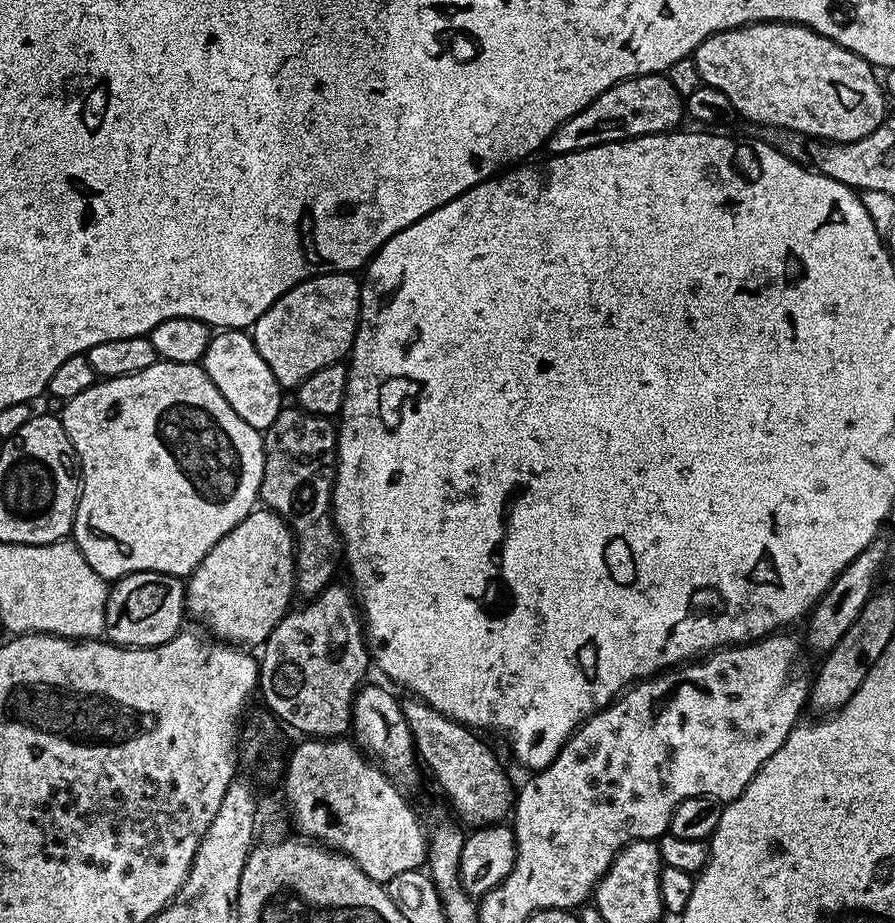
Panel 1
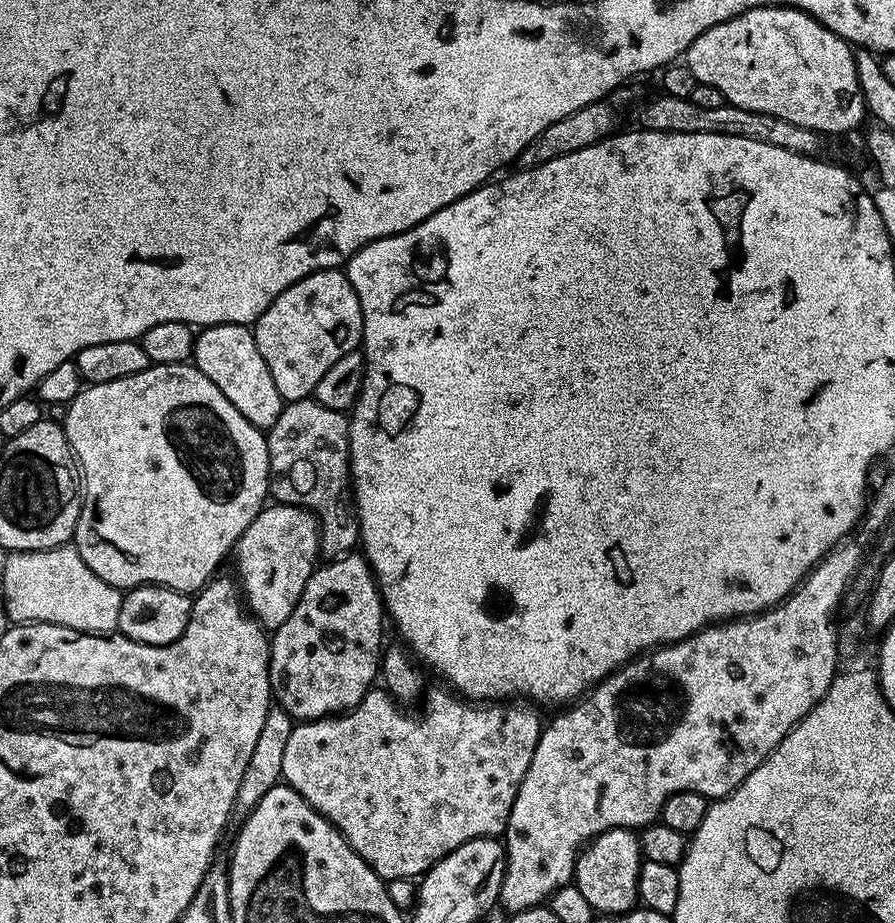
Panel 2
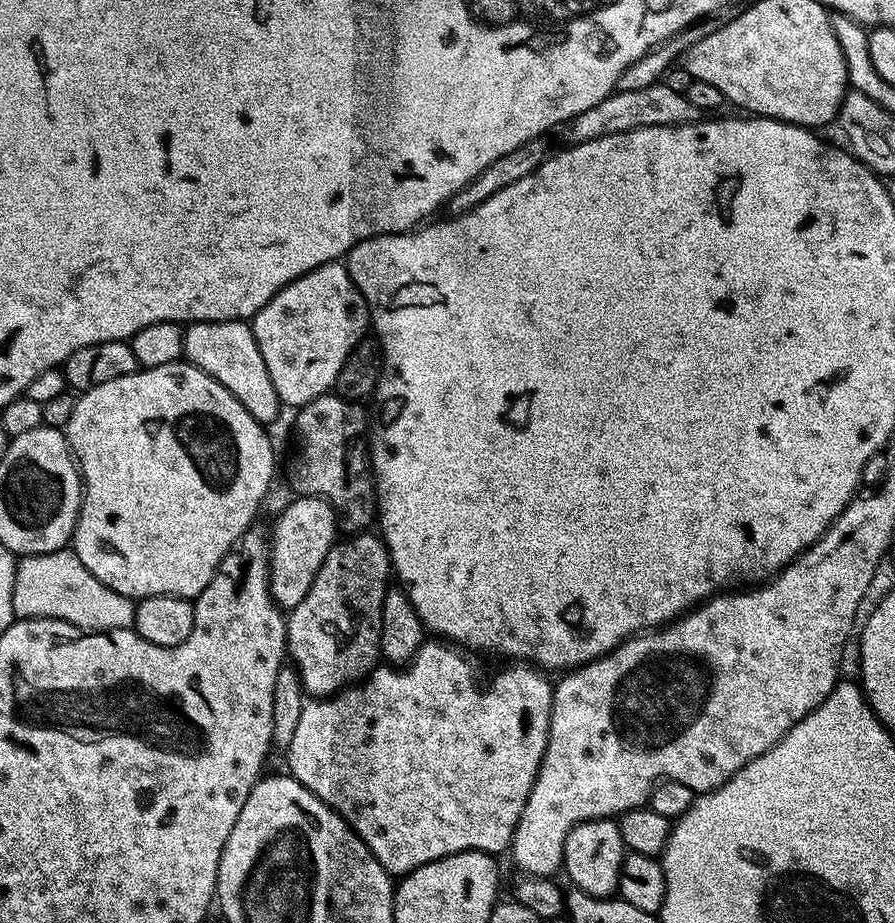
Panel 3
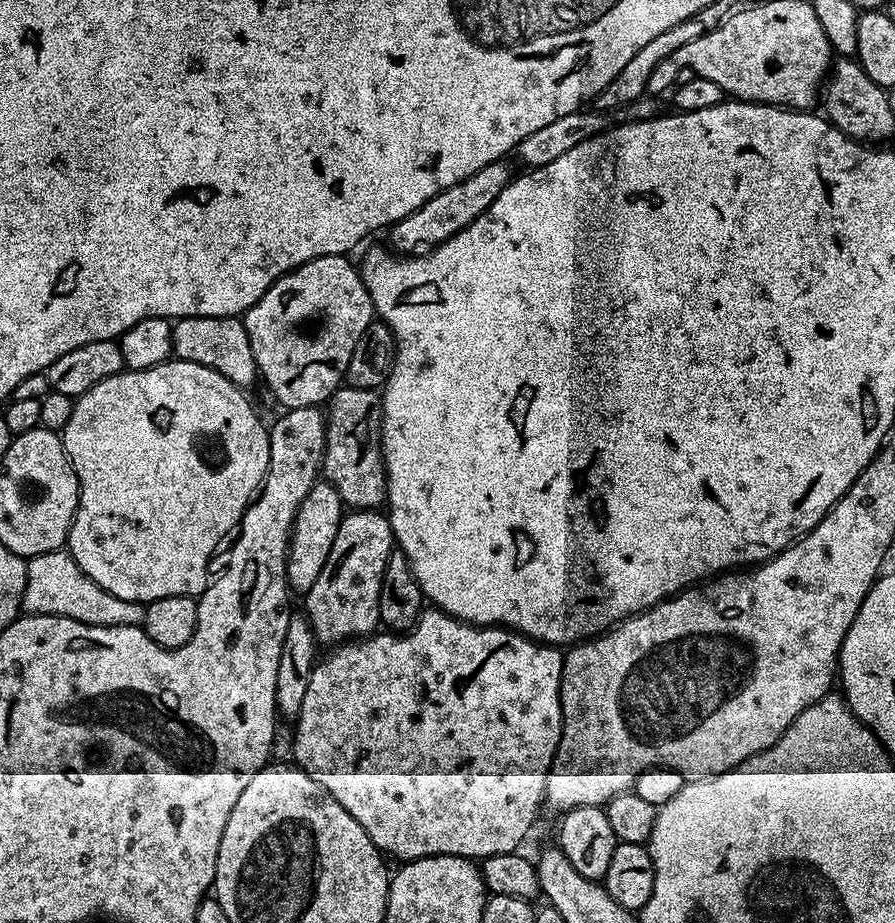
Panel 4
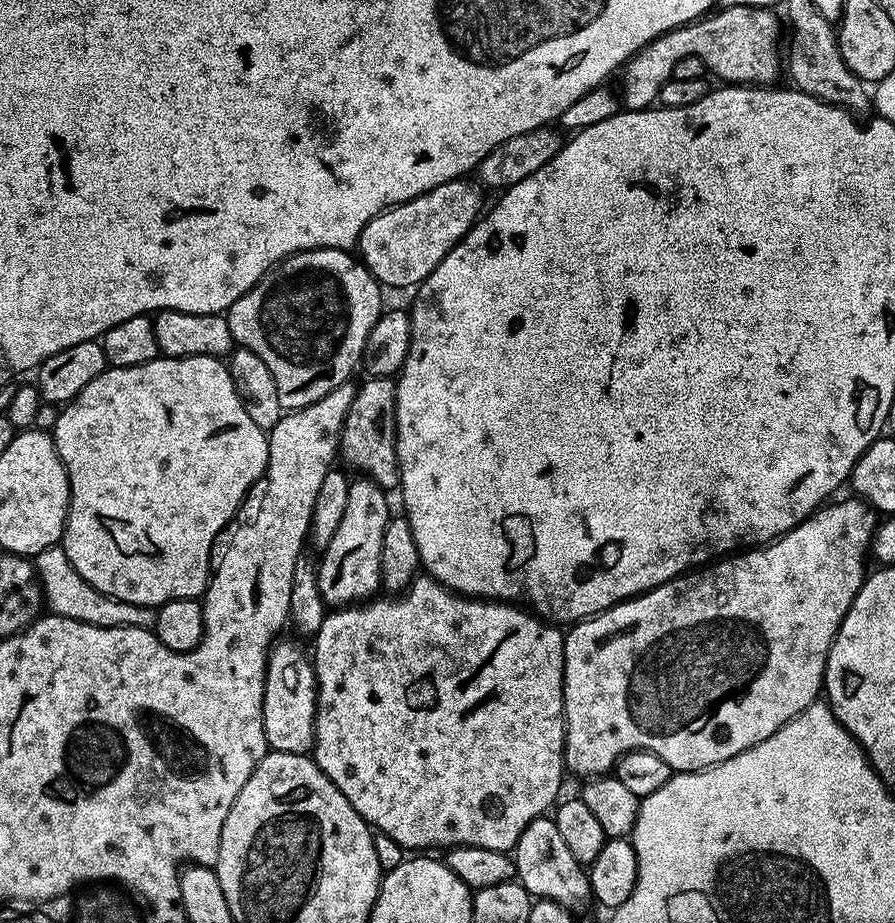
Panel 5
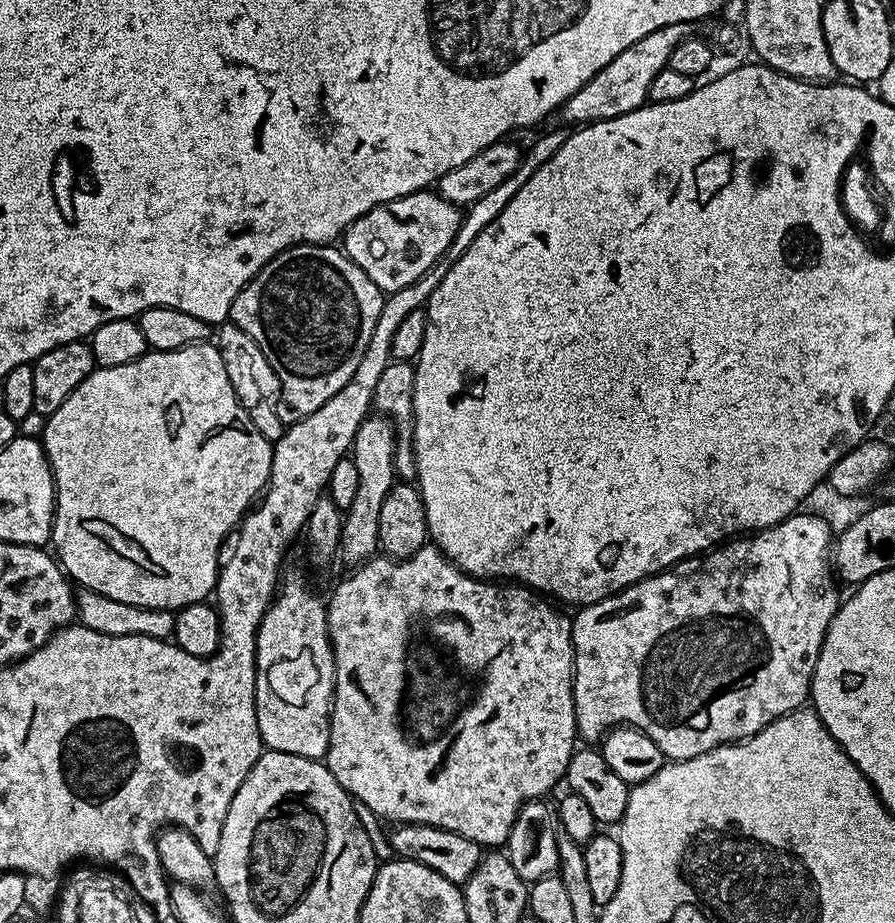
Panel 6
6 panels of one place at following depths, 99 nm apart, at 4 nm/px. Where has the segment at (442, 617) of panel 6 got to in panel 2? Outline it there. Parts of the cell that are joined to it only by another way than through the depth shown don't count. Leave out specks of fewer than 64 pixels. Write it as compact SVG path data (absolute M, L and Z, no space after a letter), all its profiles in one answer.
M373 687L364 695L362 702L358 702L358 706L351 708L348 712L342 712L338 716L323 716L321 720L306 720L297 723L286 742L286 754L282 757L282 777L286 778L288 787L302 794L302 798L310 802L315 812L326 817L344 835L348 845L385 882L392 879L423 877L424 873L430 871L442 857L458 850L458 846L479 836L499 837L506 830L510 810L518 794L518 786L522 786L522 778L526 778L526 770L530 770L530 758L534 758L534 750L540 741L542 719L540 720L539 714L535 712L537 709L531 703L469 702L447 687L439 687L429 687L423 693L424 716L411 716L408 713L411 711L401 707L384 691L383 687Z

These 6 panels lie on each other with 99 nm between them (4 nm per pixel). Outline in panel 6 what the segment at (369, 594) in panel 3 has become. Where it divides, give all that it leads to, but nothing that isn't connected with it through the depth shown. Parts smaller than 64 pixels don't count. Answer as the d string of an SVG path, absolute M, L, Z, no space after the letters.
M379 414L369 415L367 420L358 426L352 443L350 459L358 470L358 491L354 502L344 512L344 525L340 535L339 555L349 560L349 565L359 566L365 560L375 557L378 552L378 514L382 514L382 502L394 483L396 464L396 430L391 419Z

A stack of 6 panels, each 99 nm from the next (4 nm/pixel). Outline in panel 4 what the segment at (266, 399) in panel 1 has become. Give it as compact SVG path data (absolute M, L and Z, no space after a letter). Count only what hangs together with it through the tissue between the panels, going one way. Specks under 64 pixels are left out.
M181 316L173 323L172 326L172 355L177 360L189 360L190 362L198 362L202 366L206 366L210 370L214 370L218 374L222 374L222 378L226 378L231 384L236 385L241 390L248 390L252 383L257 383L258 373L256 363L254 362L254 350L250 350L250 334L246 334L246 326L243 319L234 316Z

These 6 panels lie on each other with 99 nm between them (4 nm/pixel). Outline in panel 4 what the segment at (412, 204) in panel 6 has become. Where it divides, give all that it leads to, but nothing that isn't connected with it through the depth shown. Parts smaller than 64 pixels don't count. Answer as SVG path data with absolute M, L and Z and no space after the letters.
M507 159L490 162L490 166L482 166L482 170L470 174L470 178L434 194L434 198L414 210L414 214L391 225L391 247L400 254L423 254L470 226L470 222L482 215L490 202L494 202L494 198L498 198L498 194L502 194L502 190L506 190L508 183L513 180L514 171L508 163Z

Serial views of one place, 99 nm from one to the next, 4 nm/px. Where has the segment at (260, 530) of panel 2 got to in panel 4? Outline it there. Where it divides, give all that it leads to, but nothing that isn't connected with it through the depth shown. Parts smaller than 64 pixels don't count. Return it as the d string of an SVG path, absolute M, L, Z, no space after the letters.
M317 482L302 498L302 506L296 515L296 521L292 527L292 541L288 544L288 586L293 593L307 594L310 586L314 586L318 574L322 574L322 566L326 566L326 558L330 558L330 546L334 546L334 538L340 529L340 519L346 515L343 502L340 501L338 490L330 483Z

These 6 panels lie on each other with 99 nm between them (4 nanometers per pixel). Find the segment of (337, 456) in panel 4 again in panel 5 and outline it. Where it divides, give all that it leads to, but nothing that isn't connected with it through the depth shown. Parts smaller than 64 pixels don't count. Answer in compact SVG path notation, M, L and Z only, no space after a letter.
M368 376L364 378L364 381L359 381L358 387L356 389L356 397L354 402L350 402L350 410L346 414L346 422L342 426L340 431L340 450L339 455L342 460L345 460L352 468L357 468L359 475L361 477L373 480L379 488L385 490L395 489L400 483L400 468L396 464L396 380L391 376Z

